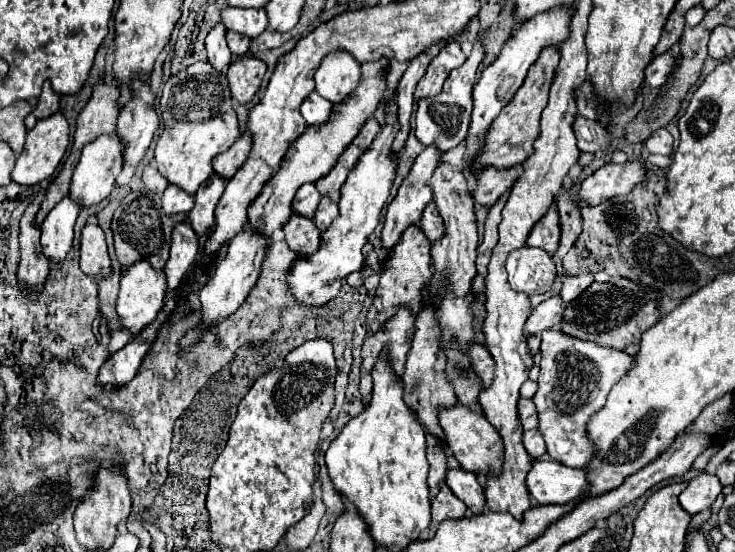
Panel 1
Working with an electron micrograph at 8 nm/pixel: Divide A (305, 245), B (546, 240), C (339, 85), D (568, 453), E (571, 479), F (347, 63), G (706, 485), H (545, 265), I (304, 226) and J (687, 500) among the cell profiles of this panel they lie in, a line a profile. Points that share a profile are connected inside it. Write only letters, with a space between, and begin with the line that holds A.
A I
B
C F
D
E
G J
H

